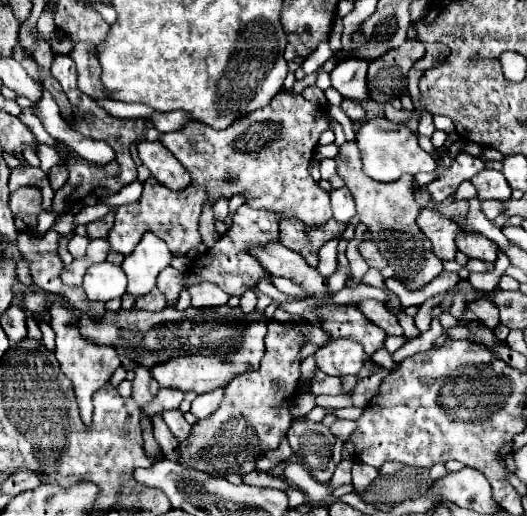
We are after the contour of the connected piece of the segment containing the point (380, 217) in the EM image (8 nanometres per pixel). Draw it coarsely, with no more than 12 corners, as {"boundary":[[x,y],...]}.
{"boundary":[[355,142],[337,174],[369,238],[415,292],[443,272],[417,226],[411,176],[387,184],[361,170]]}

